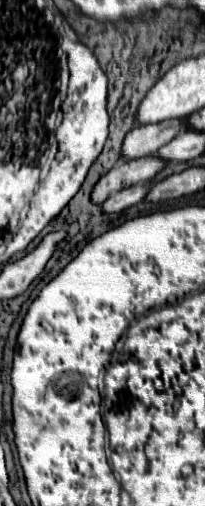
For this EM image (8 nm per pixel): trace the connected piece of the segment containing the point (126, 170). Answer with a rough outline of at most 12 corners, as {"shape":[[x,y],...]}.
{"shape":[[158,158],[116,164],[92,188],[92,202],[104,204],[162,170]]}

